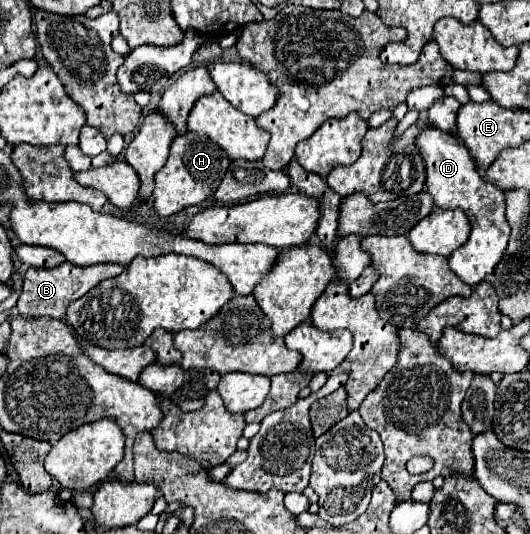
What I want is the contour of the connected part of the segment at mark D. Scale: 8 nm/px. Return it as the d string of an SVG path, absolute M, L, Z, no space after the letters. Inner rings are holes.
M429 127L421 131L421 137L417 137L417 145L425 157L427 167L425 189L433 195L437 207L461 209L469 217L471 237L463 247L453 251L453 255L449 257L449 265L461 281L475 287L485 279L485 275L493 273L495 265L503 259L509 241L509 223L505 221L505 195L501 189L497 191L495 185L489 185L481 179L473 157L455 135Z

